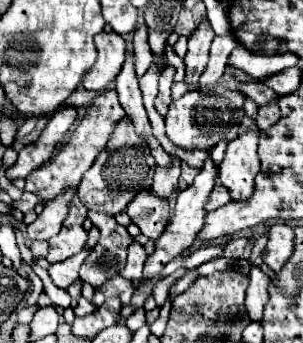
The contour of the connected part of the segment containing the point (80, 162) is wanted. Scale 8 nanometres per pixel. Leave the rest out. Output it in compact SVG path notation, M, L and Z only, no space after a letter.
M107 88L103 94L99 94L93 100L93 104L87 110L85 118L75 126L75 130L71 134L71 140L57 152L55 160L43 164L43 168L37 168L31 174L31 180L27 180L25 190L37 192L41 196L41 200L45 202L45 200L51 200L51 196L55 196L55 192L59 192L59 186L63 188L63 184L79 184L81 176L91 168L95 158L103 150L107 150L107 142L109 142L109 138L113 134L113 128L123 118L125 118L125 112L123 112L123 106L115 100L115 90Z

